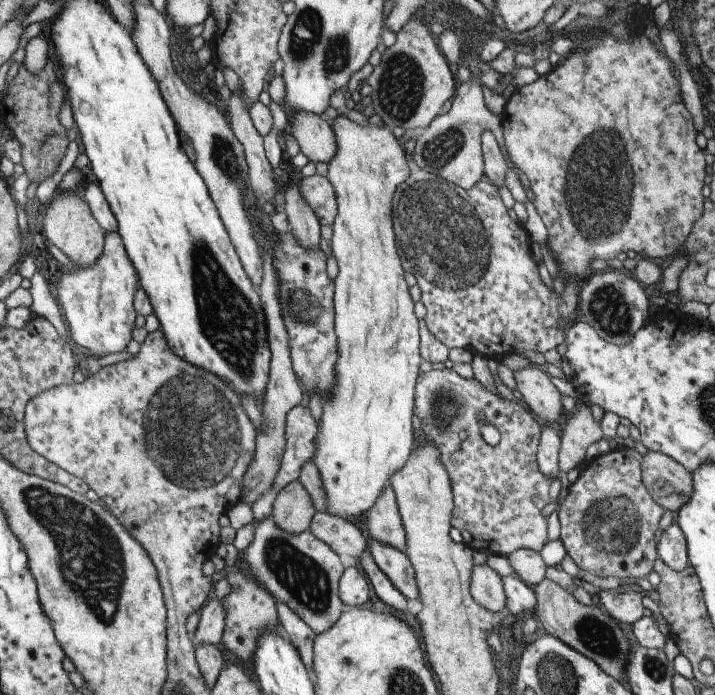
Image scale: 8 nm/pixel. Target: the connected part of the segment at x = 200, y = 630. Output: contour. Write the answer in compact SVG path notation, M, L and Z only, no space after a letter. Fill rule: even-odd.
M218 598L210 600L202 608L198 628L191 635L194 648L198 648L200 644L219 644L224 632L224 620L226 620L224 604Z

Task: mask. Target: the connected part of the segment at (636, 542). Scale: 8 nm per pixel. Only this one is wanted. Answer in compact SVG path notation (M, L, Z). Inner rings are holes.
M628 448L614 449L607 454L602 454L598 456L598 458L591 460L586 470L584 470L584 472L580 471L580 478L577 478L574 484L571 484L568 494L566 494L566 498L563 499L558 510L561 524L560 540L564 548L566 548L567 554L570 555L570 558L577 564L579 573L586 571L592 575L601 577L618 576L644 578L644 576L648 576L650 572L653 571L654 563L656 559L659 558L656 548L656 530L659 528L658 524L660 520L662 520L662 516L664 516L664 509L659 504L656 504L656 501L650 496L648 489L644 486L640 464L642 464L642 455L636 452L636 450Z

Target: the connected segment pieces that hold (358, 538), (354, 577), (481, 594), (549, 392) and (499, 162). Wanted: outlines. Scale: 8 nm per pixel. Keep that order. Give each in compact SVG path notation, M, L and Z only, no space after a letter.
M316 512L309 530L339 556L359 558L369 546L369 538L359 524L328 513Z
M354 566L344 569L340 577L339 597L346 608L362 607L369 604L370 584L366 576Z
M488 563L482 566L472 568L472 576L470 576L470 592L474 600L493 613L499 613L506 605L506 594L502 586L502 577L496 574Z
M537 366L514 373L517 395L542 424L562 424L562 397L546 369Z
M486 130L481 136L481 151L484 161L484 178L489 179L499 189L505 185L505 176L508 165L505 155L501 153L501 140L493 132Z

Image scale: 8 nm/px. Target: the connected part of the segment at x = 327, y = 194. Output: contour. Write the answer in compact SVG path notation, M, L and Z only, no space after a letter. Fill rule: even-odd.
M325 176L299 177L302 198L316 212L322 226L332 226L337 215L337 200L332 183Z

